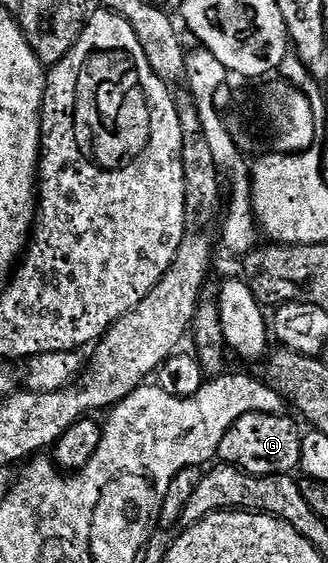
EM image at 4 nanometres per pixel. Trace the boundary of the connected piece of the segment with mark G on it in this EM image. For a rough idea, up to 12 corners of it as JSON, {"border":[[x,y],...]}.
{"border":[[287,414],[238,417],[219,458],[251,475],[292,475],[302,431]]}

